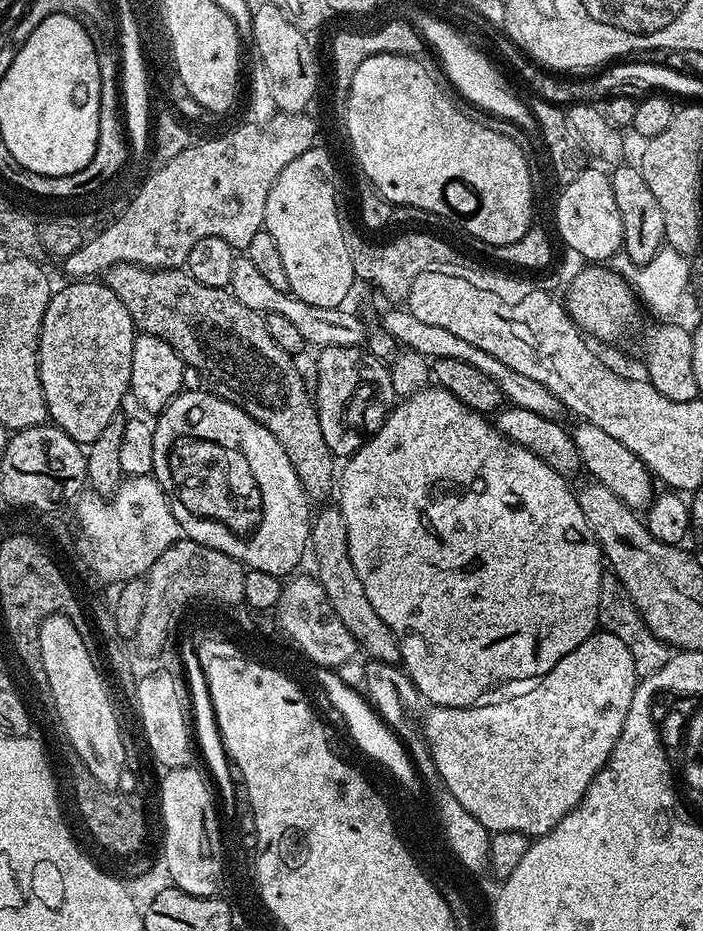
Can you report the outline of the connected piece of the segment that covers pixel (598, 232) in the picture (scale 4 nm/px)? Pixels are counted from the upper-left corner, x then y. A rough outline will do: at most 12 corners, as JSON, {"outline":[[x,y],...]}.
{"outline":[[611,175],[559,189],[556,232],[584,262],[624,246]]}

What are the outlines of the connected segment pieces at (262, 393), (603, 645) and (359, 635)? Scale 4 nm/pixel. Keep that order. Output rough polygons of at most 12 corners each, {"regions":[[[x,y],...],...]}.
{"regions":[[[116,264],[143,335],[278,438],[309,501],[338,468],[261,313],[188,271]],[[597,630],[513,700],[429,707],[441,785],[489,833],[544,836],[637,683]],[[339,507],[315,513],[316,579],[357,649],[400,664],[354,562]]]}

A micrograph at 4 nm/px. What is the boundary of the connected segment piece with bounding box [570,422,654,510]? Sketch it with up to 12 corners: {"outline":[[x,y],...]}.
{"outline":[[570,428],[583,471],[627,508],[654,499],[651,470],[618,438]]}

